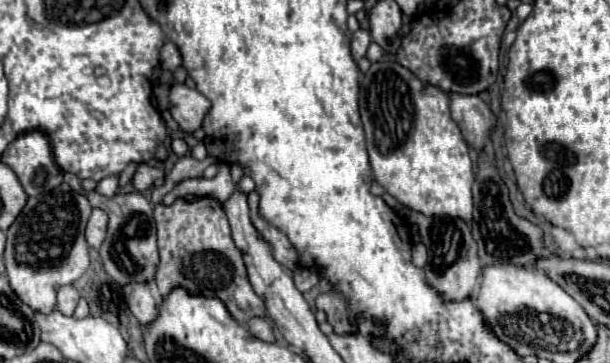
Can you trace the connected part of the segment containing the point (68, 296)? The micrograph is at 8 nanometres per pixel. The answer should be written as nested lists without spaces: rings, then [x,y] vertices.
[[[64,286],[64,288],[58,292],[58,304],[56,304],[56,308],[58,308],[62,314],[72,316],[78,300],[80,300],[80,296],[78,296],[76,288],[74,288],[74,286]]]

